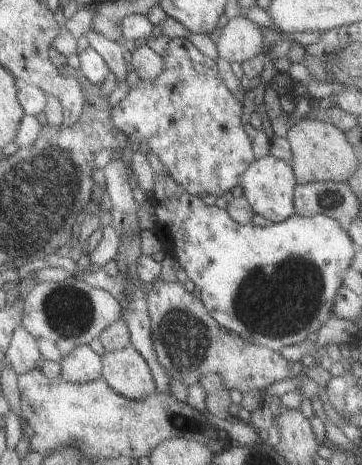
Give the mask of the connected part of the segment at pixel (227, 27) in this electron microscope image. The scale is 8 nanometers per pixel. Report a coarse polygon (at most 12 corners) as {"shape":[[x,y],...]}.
{"shape":[[223,19],[210,33],[220,59],[241,64],[265,50],[260,26]]}

